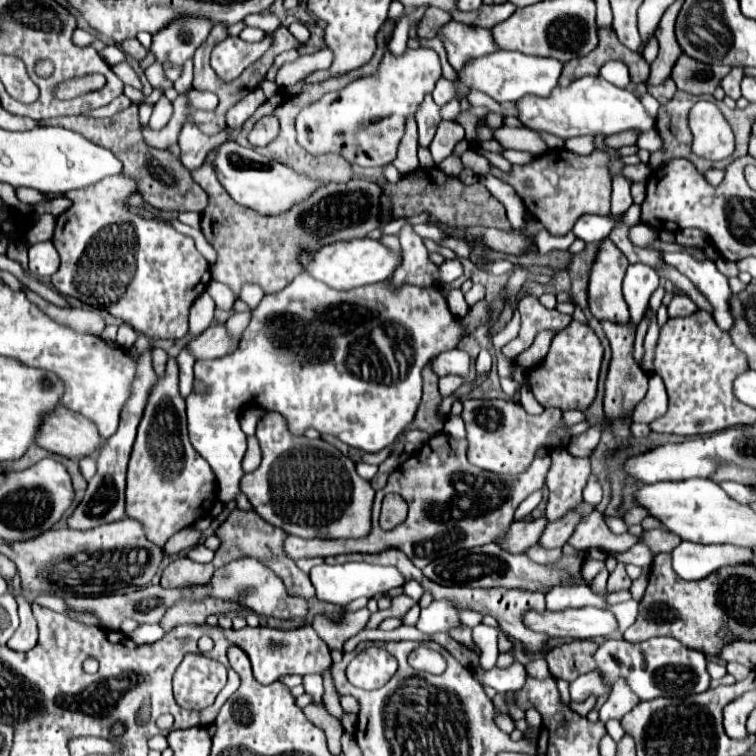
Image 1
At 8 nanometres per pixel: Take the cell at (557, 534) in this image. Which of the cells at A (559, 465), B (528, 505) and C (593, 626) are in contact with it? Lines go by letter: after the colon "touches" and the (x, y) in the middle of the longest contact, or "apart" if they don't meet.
A: touches (566, 513)
B: apart
C: apart

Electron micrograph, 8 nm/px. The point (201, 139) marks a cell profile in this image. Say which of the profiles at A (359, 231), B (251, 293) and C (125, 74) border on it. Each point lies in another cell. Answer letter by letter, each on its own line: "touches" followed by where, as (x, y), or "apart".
A: touches (199, 166)
B: apart
C: apart

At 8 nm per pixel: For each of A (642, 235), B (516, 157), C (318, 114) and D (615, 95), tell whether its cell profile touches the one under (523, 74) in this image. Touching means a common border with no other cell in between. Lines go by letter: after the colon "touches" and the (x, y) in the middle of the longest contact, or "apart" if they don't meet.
A: apart
B: apart
C: touches (435, 84)
D: touches (536, 95)

